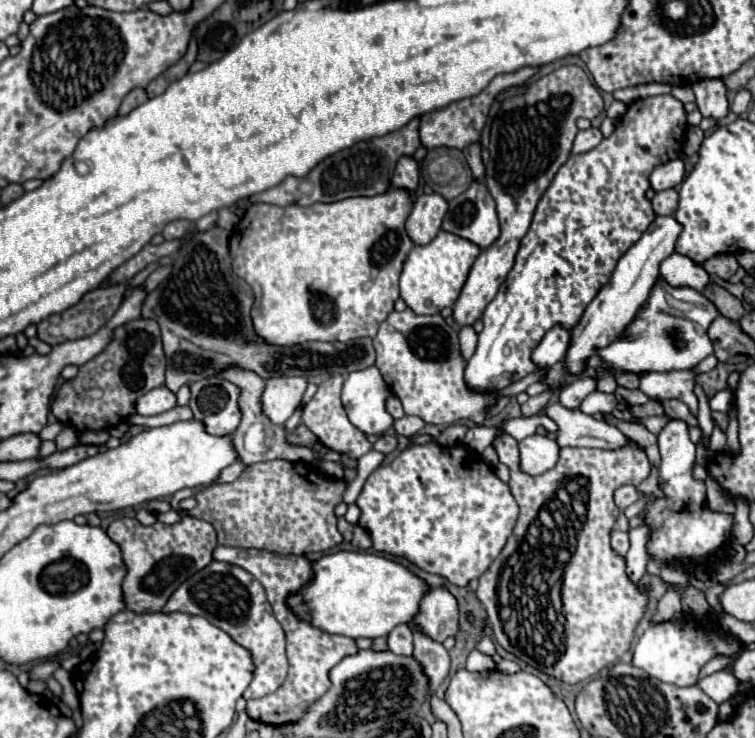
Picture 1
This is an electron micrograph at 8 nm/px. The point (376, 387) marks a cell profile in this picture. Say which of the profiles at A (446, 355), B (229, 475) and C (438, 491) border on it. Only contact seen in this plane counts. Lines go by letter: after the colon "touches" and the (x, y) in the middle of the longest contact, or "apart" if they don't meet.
A: touches (382, 378)
B: apart
C: apart

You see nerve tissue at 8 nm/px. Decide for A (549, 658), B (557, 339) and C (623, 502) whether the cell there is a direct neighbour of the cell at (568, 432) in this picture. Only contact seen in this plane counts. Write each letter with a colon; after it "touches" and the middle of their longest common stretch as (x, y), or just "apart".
A: touches (595, 447)
B: apart
C: apart

